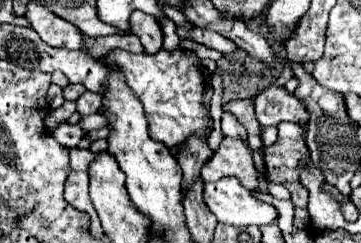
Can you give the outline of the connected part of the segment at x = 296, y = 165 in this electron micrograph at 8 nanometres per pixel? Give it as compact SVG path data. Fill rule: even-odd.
M281 122L277 130L277 142L265 148L265 168L269 172L269 182L287 186L293 204L297 208L307 208L309 190L299 180L299 170L309 160L309 150L305 146L305 130L293 122Z

